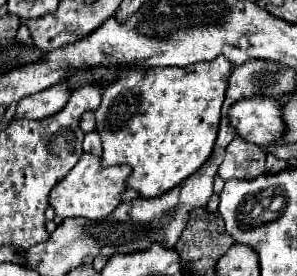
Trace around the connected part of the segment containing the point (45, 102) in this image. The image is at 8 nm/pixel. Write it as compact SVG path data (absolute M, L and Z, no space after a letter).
M55 84L51 88L45 88L39 94L27 96L19 102L17 106L17 118L29 118L29 120L41 120L47 116L57 114L59 110L65 108L67 100L71 96L71 90L67 88L67 84Z

